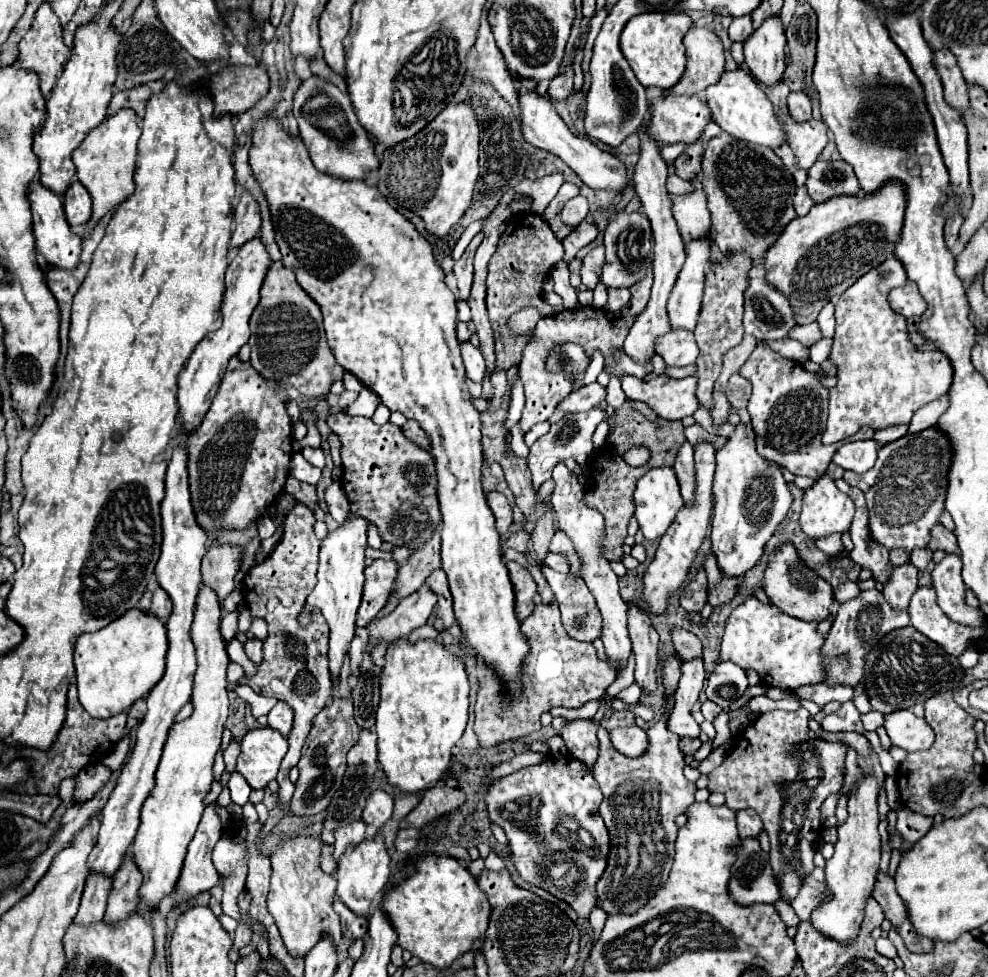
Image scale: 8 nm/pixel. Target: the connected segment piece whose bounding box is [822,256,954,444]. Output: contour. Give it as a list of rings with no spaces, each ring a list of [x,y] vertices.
[[[892,256],[884,260],[878,268],[872,268],[864,274],[858,282],[854,282],[842,296],[834,300],[836,304],[836,334],[832,342],[832,350],[828,360],[836,366],[838,384],[830,388],[830,414],[828,414],[828,428],[822,434],[824,444],[840,442],[852,434],[856,434],[862,426],[870,426],[874,430],[882,430],[896,424],[910,424],[912,416],[932,400],[938,400],[948,392],[952,386],[954,368],[952,362],[940,350],[920,352],[908,332],[906,318],[896,314],[888,304],[888,290],[906,284],[906,270],[904,266]]]

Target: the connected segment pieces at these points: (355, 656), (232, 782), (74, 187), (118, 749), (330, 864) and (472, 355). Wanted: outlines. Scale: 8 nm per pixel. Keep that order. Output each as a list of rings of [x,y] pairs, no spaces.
[[[355,634],[355,637],[353,638],[349,648],[350,663],[351,663],[350,666],[351,677],[353,677],[355,670],[361,666],[364,650],[365,650],[365,644],[363,640],[360,637],[358,637],[357,634]]]
[[[236,770],[230,776],[227,786],[230,791],[232,802],[241,806],[250,802],[249,796],[252,788]]]
[[[78,180],[72,182],[64,194],[64,212],[70,226],[86,224],[92,216],[92,198]]]
[[[127,735],[120,739],[116,746],[110,753],[103,759],[102,763],[108,766],[112,771],[118,770],[125,763],[124,761],[130,753],[130,736]]]
[[[328,844],[322,846],[322,862],[320,862],[320,866],[328,874],[336,870],[336,864],[334,864],[334,858],[332,858],[332,846],[328,846]]]
[[[460,342],[460,350],[462,350],[464,366],[466,366],[466,376],[474,382],[482,382],[484,370],[486,370],[482,350],[478,346],[474,346],[472,342]]]

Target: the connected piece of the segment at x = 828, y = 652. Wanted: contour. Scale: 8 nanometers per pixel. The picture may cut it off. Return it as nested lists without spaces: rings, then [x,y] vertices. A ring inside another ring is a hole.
[[[868,590],[862,592],[860,596],[840,604],[838,614],[834,616],[832,628],[828,632],[828,638],[824,640],[820,654],[824,660],[824,684],[828,686],[856,686],[860,678],[864,676],[866,668],[866,656],[868,652],[892,630],[904,628],[910,624],[908,612],[898,612],[892,610],[892,606],[886,602],[882,592],[878,590]]]

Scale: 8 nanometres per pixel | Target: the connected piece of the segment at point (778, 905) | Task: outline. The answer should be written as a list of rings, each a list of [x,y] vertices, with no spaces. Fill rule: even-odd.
[[[778,900],[778,902],[774,902],[774,908],[778,910],[778,914],[780,914],[780,918],[786,922],[786,926],[798,926],[798,916],[794,914],[794,910],[792,910],[792,906],[790,904],[786,904],[784,900]]]

